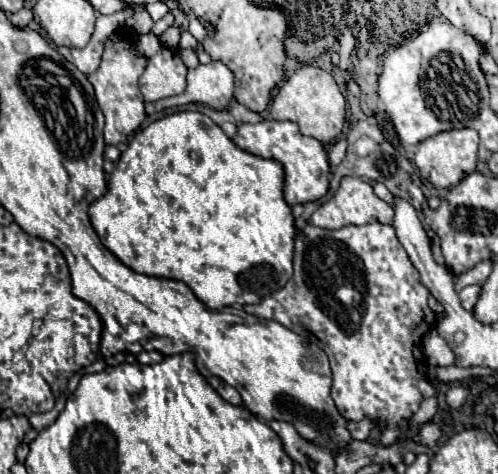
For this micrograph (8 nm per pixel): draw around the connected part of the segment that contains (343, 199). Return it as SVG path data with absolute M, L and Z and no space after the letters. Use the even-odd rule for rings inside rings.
M344 176L340 180L340 188L338 192L328 200L324 202L310 218L310 222L314 226L320 226L320 228L328 228L328 230L338 230L342 226L350 226L350 224L368 224L368 222L382 222L382 224L392 224L392 216L394 216L394 210L390 204L386 204L384 200L380 200L372 186L368 182L364 182L362 178L354 178L354 176Z

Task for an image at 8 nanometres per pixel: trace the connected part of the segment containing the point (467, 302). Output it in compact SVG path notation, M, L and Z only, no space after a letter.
M480 284L466 286L466 288L462 288L458 292L460 294L460 303L465 310L473 312L476 300L478 300L478 292L482 292L482 286Z

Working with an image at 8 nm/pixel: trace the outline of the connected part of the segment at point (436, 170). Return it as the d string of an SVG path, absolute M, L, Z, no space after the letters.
M472 128L440 132L432 138L426 138L418 144L418 152L414 158L422 180L430 182L436 190L450 190L454 188L464 176L472 174L478 164L478 132Z

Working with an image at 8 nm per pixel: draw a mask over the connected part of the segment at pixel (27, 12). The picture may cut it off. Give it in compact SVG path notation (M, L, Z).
M20 8L18 12L14 12L14 14L10 16L10 22L12 22L14 26L18 26L18 28L26 28L30 20L32 20L32 10L30 10L30 8Z

